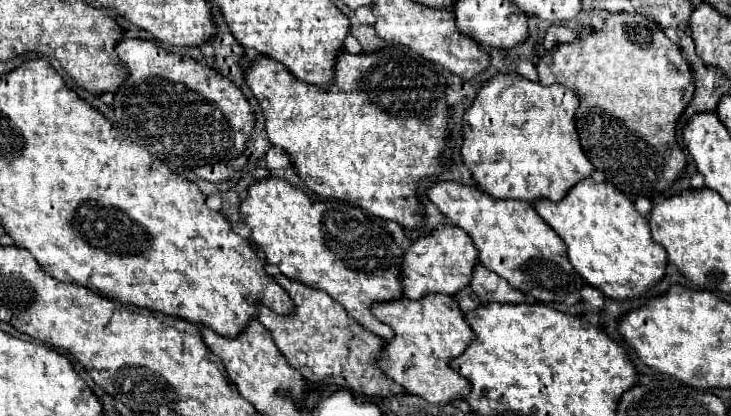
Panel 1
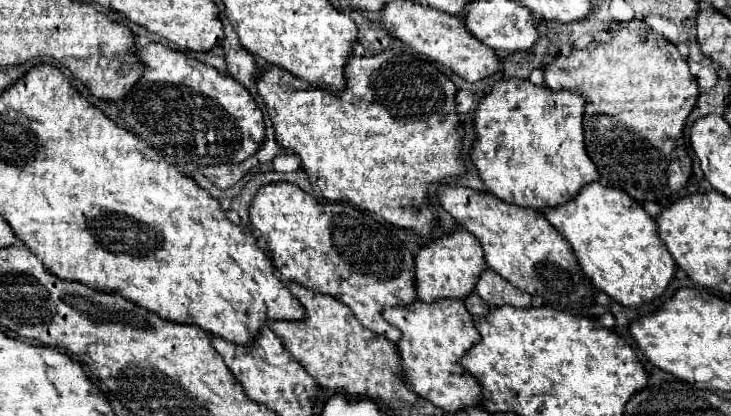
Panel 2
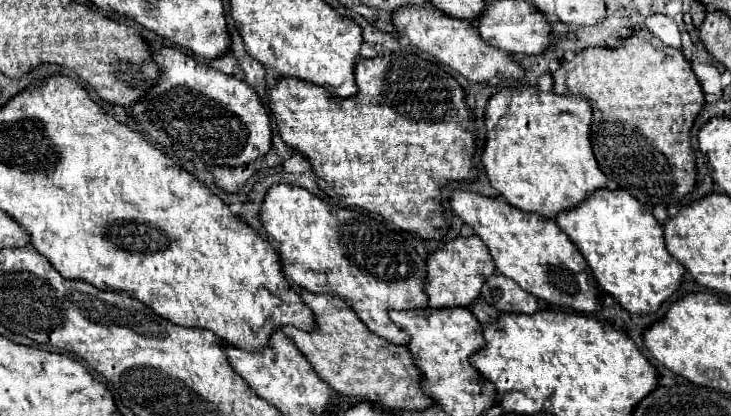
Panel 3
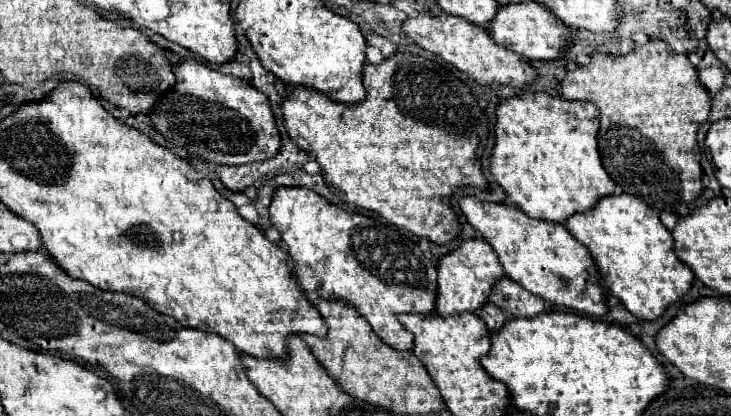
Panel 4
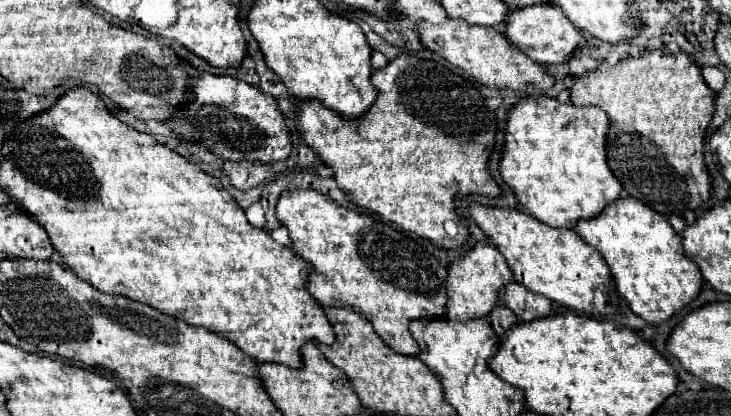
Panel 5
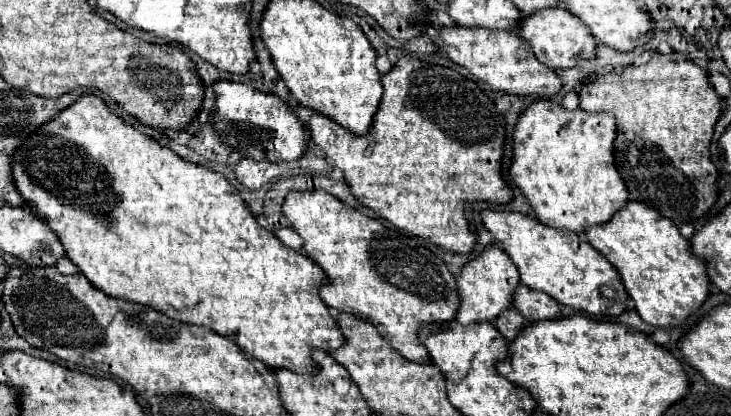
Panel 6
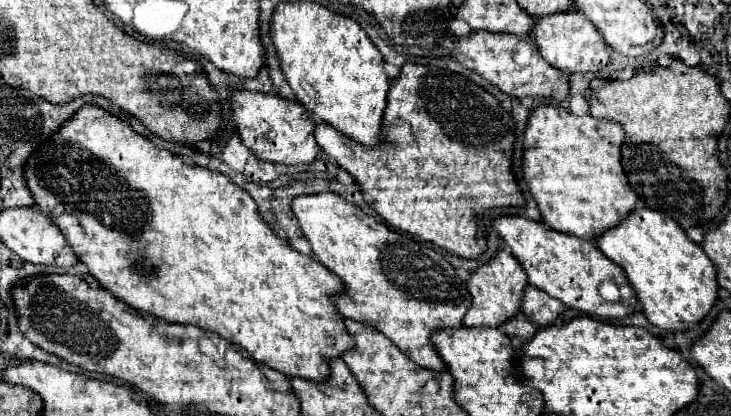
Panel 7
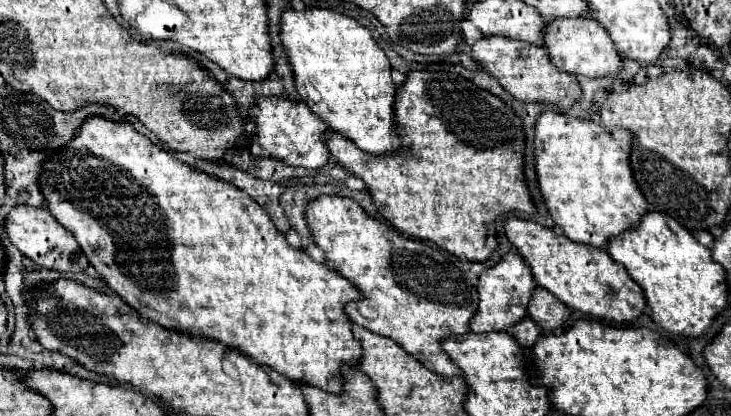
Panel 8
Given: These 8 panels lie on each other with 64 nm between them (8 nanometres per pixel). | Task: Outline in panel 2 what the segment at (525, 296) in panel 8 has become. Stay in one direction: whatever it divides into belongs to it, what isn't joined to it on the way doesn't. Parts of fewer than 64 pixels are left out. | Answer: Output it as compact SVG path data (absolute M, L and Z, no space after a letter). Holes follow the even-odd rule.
M452 230L438 240L430 240L414 254L416 300L434 302L436 298L464 298L474 290L480 272L486 268L484 252L478 240L466 230Z

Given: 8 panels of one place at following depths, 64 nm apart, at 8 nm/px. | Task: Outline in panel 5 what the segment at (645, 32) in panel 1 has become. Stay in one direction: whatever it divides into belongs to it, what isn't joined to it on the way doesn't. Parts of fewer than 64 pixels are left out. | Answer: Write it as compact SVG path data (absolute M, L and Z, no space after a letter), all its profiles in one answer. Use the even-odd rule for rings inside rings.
M656 48L656 50L644 50L640 54L640 58L624 58L622 62L610 66L606 62L600 62L596 70L592 70L590 74L584 74L584 76L572 76L572 88L568 90L570 92L570 100L572 104L580 104L580 106L598 106L602 108L608 118L610 118L610 124L608 124L608 132L606 132L606 156L608 156L608 168L612 170L612 174L616 176L618 182L622 182L622 188L628 196L648 204L650 208L658 210L660 214L676 214L676 216L682 216L686 210L696 210L702 202L708 200L710 196L710 176L708 176L708 170L706 170L706 164L704 164L704 148L702 148L702 142L704 142L704 132L708 128L708 122L712 118L712 112L714 112L714 92L706 86L702 74L700 74L700 68L696 66L696 62L678 52L678 54L670 54L668 48Z

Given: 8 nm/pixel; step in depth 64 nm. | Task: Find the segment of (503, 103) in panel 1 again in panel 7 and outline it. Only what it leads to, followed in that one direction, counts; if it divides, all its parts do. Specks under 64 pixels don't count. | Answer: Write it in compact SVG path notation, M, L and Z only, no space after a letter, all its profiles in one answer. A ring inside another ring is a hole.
M540 104L530 112L524 130L520 176L526 182L532 198L536 200L546 226L558 232L590 240L596 234L602 234L604 230L616 226L622 218L626 218L626 214L630 214L630 210L636 204L636 194L632 192L620 166L622 140L624 140L622 126L610 120L600 120L590 114L576 116L562 106L550 106L550 104Z

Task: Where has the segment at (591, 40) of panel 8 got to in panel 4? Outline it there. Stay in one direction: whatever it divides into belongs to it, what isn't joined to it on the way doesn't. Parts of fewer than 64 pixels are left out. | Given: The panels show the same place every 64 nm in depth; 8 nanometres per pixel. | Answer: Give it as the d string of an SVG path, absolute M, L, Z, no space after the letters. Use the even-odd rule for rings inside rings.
M518 2L518 4L498 6L496 16L492 18L492 22L488 22L486 30L494 42L534 62L556 60L564 56L564 48L568 46L568 32L570 32L552 12L548 12L538 2Z

